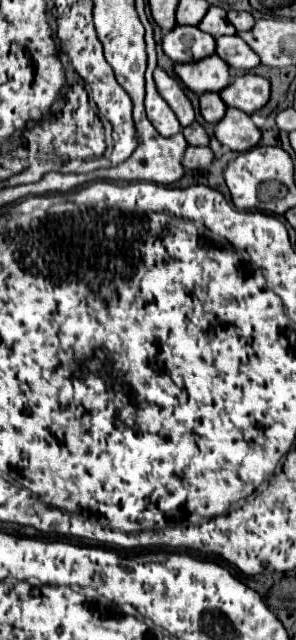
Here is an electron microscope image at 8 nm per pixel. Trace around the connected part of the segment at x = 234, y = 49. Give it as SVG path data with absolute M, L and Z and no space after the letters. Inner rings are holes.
M235 34L215 38L215 54L235 70L251 70L259 64L257 54Z

